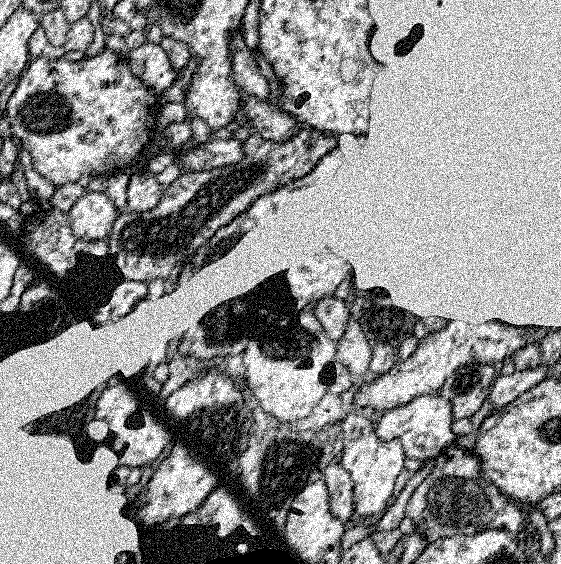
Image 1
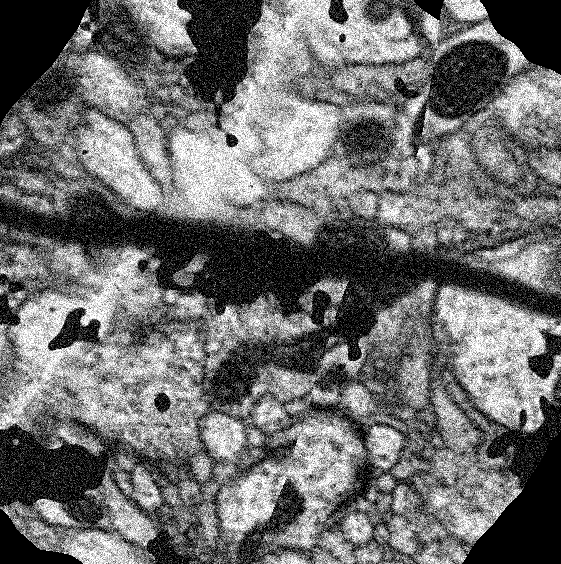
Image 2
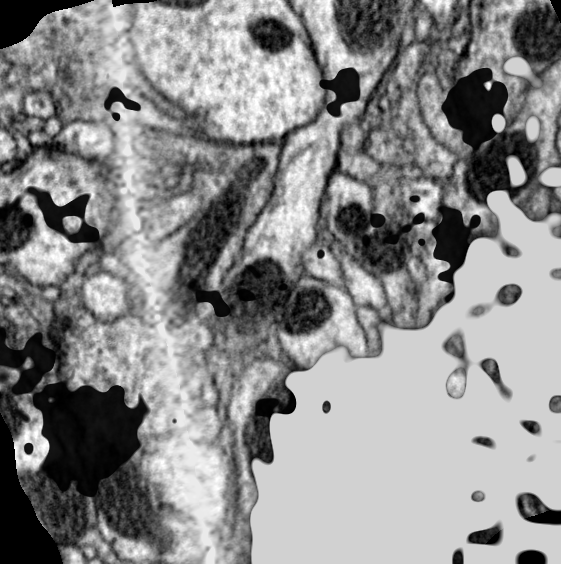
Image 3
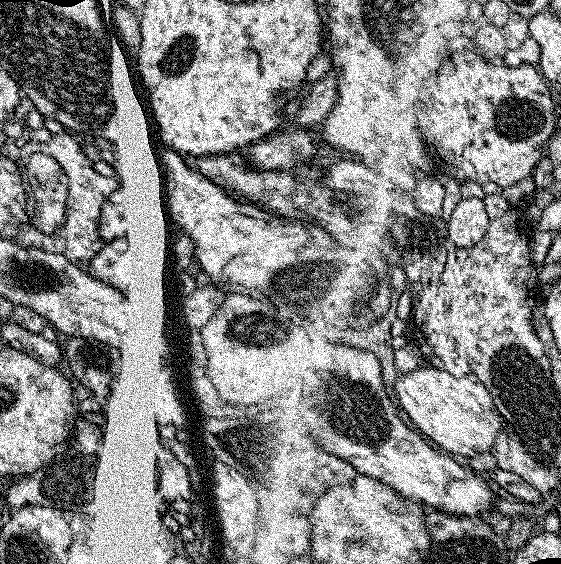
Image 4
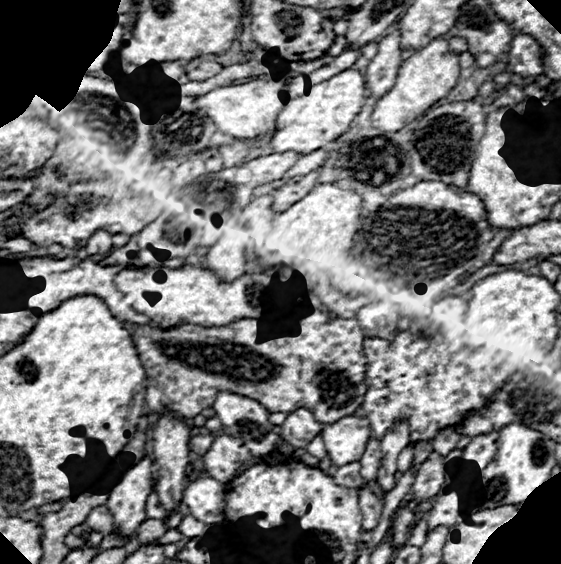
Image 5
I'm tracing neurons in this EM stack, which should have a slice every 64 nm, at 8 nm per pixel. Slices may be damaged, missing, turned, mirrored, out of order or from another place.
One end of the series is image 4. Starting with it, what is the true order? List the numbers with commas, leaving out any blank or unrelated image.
4, 1, 3, 2, 5

